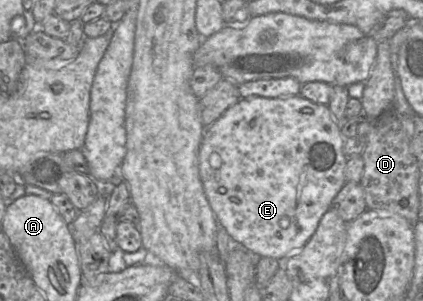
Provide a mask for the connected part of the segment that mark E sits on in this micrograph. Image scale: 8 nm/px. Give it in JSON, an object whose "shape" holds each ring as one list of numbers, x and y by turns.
{"shape":[[301,95,267,98,250,96,240,98,217,119,203,137,199,149,199,175,208,203,216,217,231,238,254,255,282,260,302,249,316,231,322,216,331,208,332,201,346,183,345,166,348,157,343,151,343,137,329,107,317,104]]}

